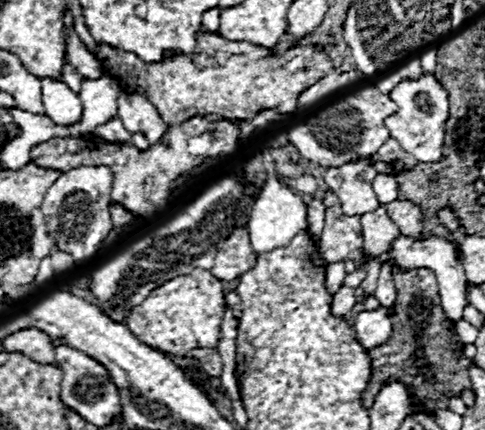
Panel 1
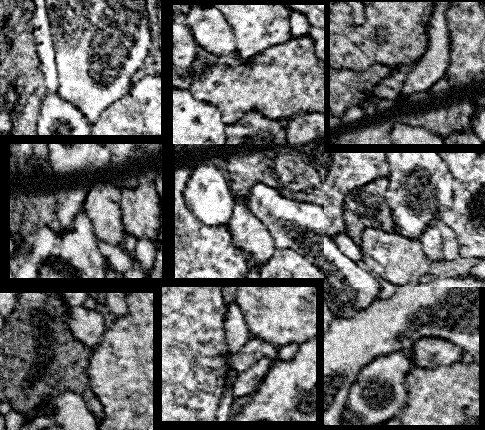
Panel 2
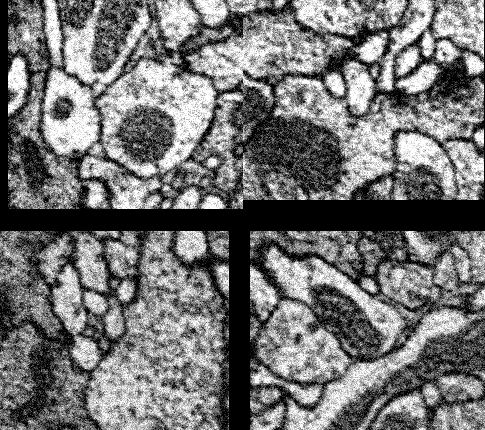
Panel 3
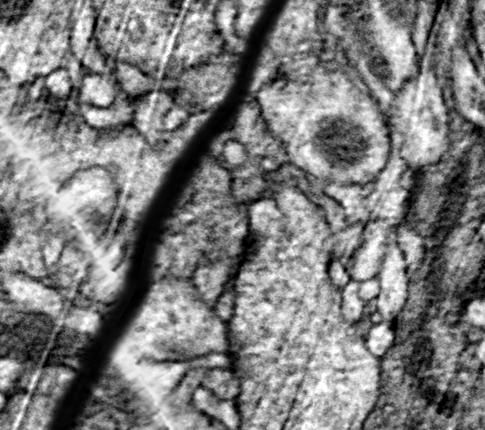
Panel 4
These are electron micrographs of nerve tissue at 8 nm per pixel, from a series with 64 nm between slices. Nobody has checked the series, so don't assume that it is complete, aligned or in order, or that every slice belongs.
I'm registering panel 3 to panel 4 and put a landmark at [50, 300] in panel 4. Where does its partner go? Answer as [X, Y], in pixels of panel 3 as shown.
[465, 307]

